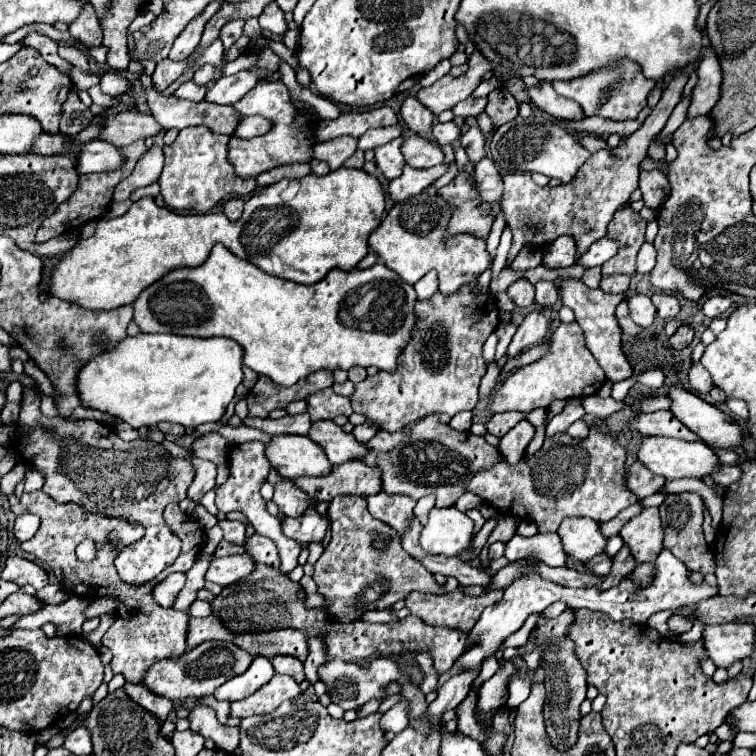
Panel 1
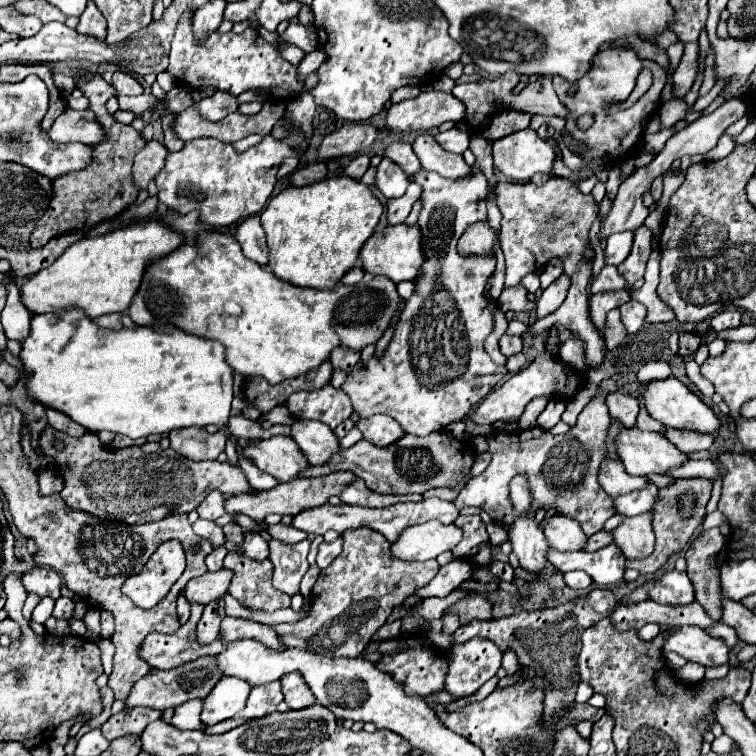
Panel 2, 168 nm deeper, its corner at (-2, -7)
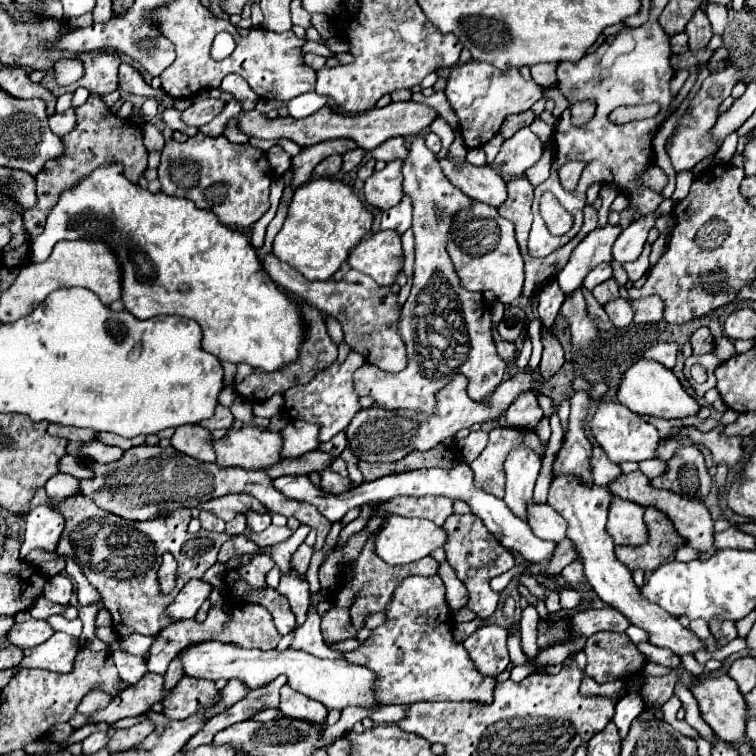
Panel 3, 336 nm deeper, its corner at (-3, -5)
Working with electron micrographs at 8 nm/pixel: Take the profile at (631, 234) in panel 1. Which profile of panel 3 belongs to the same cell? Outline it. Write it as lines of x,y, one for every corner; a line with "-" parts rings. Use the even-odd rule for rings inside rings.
646,244
646,246
644,246
644,252
640,254
640,258
638,258
636,262
624,264
624,270
628,272
628,278
630,278
632,282
636,282
638,278
642,278
642,276
644,276
644,272
648,270
648,266
650,266
648,256
650,256
650,244

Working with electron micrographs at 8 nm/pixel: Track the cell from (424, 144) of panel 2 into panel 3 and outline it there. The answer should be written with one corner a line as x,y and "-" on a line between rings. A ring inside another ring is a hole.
450,158
440,160
440,166
444,174
454,182
454,186
458,186
472,200
490,204
494,208
500,208
506,202
506,182
494,168
478,168
468,162
464,162
462,168
456,168

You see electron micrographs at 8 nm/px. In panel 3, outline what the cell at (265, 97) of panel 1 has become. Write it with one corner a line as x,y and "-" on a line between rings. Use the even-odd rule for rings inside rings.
234,120
228,122
228,126
226,126
226,130
224,130
224,136
226,136
230,142
240,142
240,144
242,144
242,142
248,142
248,136
238,130
238,126
236,126

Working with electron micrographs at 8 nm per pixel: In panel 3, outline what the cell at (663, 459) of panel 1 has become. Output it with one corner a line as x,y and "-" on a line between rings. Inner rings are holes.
600,402
600,406
596,408
590,420
590,432
596,438
596,442
602,446
606,456
616,464
624,460
642,462
646,458
654,458
656,446
660,442
658,430
650,422
646,422
642,416
634,414
632,410
628,410
618,402

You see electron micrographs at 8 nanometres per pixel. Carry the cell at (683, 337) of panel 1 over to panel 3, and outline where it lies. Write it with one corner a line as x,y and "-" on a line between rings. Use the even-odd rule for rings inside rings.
698,328
692,334
690,344
694,348
694,354
710,354
714,352
714,334
710,332
710,328

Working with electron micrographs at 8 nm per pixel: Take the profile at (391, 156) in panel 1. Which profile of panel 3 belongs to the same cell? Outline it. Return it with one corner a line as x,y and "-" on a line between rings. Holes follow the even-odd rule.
392,160
364,182
364,198
370,206
388,210
402,200
402,160

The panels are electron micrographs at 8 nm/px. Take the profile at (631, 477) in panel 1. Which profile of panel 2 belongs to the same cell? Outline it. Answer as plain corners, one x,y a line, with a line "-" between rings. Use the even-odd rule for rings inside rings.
607,460
599,472
599,484
611,498
619,498
619,496
625,496
629,492
647,488
649,480
641,478
641,476
631,476
625,470
625,466
617,460

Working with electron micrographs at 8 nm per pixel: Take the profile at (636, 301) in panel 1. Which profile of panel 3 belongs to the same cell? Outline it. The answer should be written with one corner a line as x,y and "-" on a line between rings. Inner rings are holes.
616,298
616,300
606,302
606,304
604,304
604,310
606,310
608,318
612,320
612,324
614,324
616,328
628,326
628,324
632,322
632,318
634,318
634,312
632,312
630,302
624,300
624,298

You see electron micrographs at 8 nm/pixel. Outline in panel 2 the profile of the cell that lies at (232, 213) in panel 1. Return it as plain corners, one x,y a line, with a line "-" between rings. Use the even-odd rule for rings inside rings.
249,216
243,222
235,226
235,238
243,248
243,254
257,264
267,264
267,244
265,244
265,232
259,224
259,216

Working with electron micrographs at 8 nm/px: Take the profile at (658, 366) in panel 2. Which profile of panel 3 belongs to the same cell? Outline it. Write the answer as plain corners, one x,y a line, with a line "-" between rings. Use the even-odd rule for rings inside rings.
658,342
658,344
654,344
654,346
650,346
650,348
646,350
644,358
658,360
662,366
674,368
678,350
680,350
680,344
678,344
678,342

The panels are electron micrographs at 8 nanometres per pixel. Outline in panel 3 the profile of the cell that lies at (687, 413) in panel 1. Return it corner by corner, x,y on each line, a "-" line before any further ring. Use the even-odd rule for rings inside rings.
640,358
638,362
634,362
634,366
630,366
622,374
616,398
618,398
620,404
624,404
626,408
630,408
632,412
636,412
640,416
684,418
684,416
694,416
698,412
698,408
700,408
698,402
684,392
682,384
672,374
672,370
664,368
656,360
646,360
646,358

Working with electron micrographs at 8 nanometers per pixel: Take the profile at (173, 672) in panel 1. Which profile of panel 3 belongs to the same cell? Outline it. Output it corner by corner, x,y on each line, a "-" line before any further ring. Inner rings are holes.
146,674
138,684
128,686
118,696
112,698
112,702
106,708
100,708
88,716
88,724
114,724
116,720
128,718
128,716
142,716
150,710
152,704
160,702
170,694
164,690
164,678
156,674

